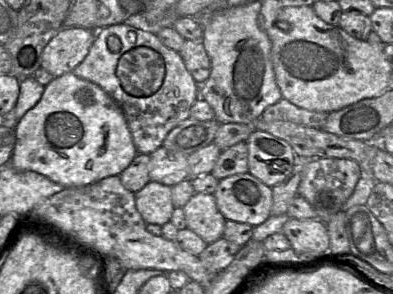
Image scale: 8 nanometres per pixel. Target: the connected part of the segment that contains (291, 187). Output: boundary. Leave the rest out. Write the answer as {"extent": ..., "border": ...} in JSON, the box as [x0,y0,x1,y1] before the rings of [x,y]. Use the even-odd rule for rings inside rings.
{"extent":[271,155,320,216],"border":[[[296,155],[294,164],[293,164],[293,169],[292,169],[290,176],[284,182],[272,187],[273,205],[272,205],[272,209],[271,209],[271,215],[277,216],[277,215],[282,215],[282,214],[287,213],[288,207],[289,207],[292,199],[296,195],[298,195],[298,187],[299,187],[299,183],[301,181],[301,173],[303,171],[303,168],[312,159],[320,159],[320,158],[306,158],[306,157]]]}

